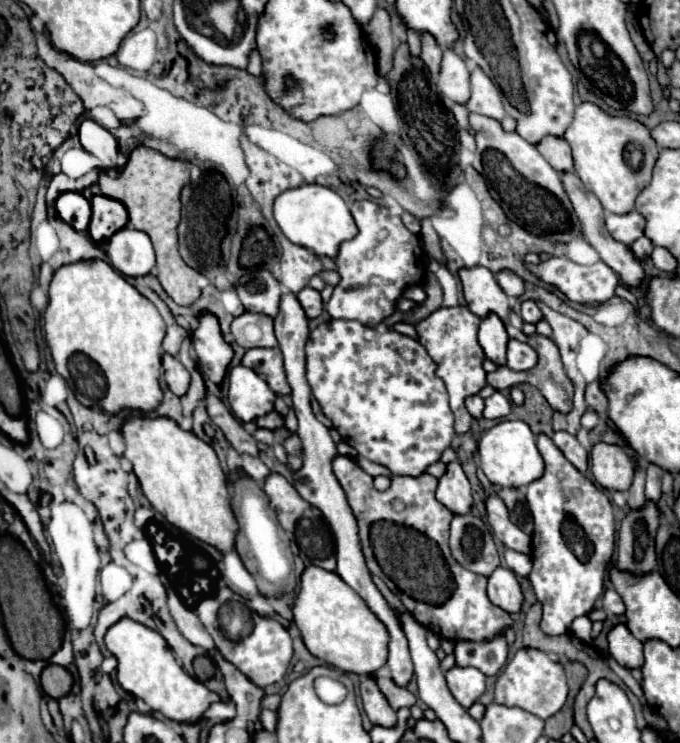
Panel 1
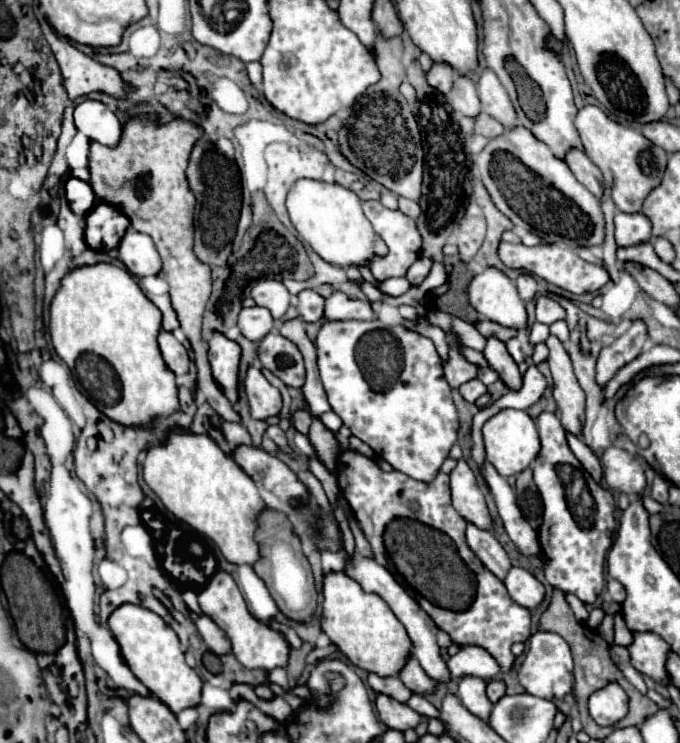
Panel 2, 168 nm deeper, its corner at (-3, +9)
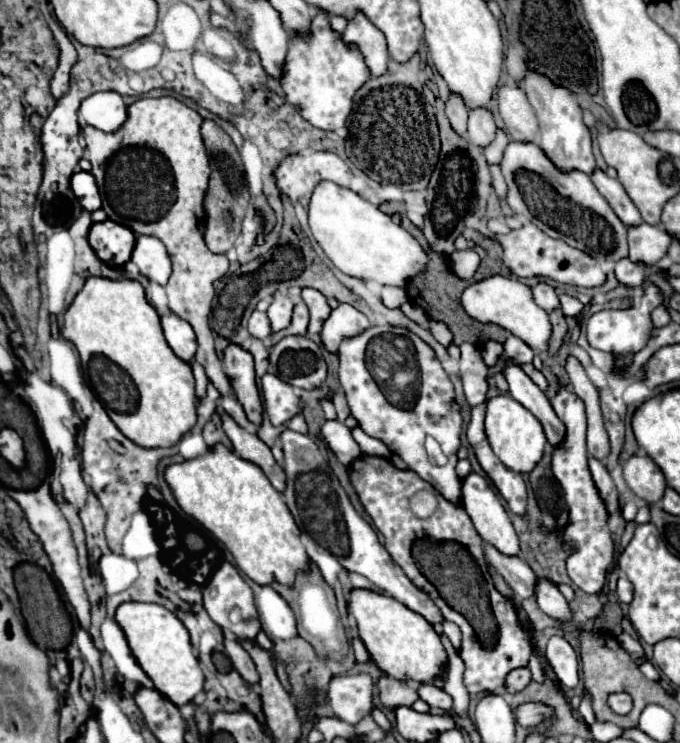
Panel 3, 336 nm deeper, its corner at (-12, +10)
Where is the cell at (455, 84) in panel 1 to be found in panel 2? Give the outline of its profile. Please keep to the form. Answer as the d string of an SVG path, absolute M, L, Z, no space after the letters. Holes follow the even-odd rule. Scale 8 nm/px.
M457 75L455 83L453 83L453 89L451 89L451 95L449 95L449 101L451 101L453 109L463 113L463 115L475 117L475 115L481 113L477 89L475 89L475 83L473 83L471 77Z

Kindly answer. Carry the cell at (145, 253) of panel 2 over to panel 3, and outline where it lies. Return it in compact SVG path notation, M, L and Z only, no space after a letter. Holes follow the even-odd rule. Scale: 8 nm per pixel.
M138 236L132 252L132 262L140 268L140 272L158 284L166 284L172 272L172 264L164 244L152 236Z

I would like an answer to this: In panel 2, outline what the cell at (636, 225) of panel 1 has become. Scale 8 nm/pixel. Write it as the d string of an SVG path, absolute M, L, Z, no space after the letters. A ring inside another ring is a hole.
M615 213L615 241L619 247L637 245L649 241L651 237L651 221L643 213Z

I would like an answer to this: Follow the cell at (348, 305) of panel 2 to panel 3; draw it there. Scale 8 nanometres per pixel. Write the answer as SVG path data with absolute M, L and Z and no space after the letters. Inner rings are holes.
M340 304L336 310L332 310L330 318L326 320L320 332L320 342L328 352L338 354L338 346L344 338L354 338L356 334L362 334L368 326L368 318L360 314L354 306Z

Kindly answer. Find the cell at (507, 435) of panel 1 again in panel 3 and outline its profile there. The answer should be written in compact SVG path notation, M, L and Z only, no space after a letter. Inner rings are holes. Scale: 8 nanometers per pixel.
M494 396L486 402L486 436L494 450L494 454L514 472L532 472L534 466L540 462L546 446L546 434L540 426L540 420L528 412L520 402L512 396Z

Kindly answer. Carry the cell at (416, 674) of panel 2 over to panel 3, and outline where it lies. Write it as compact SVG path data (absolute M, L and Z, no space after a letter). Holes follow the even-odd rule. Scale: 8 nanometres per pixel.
M420 684L418 686L418 696L432 708L442 708L442 710L452 710L452 698L442 690L432 684Z

